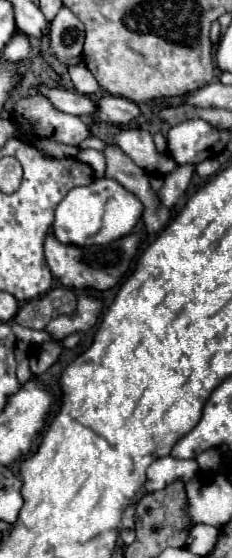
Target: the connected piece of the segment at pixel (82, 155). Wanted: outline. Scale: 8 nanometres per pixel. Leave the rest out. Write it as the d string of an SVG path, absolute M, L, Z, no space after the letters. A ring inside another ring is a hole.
M82 149L78 153L78 161L86 163L94 169L94 177L102 177L104 169L106 169L106 161L104 161L104 153L96 151L96 149Z

